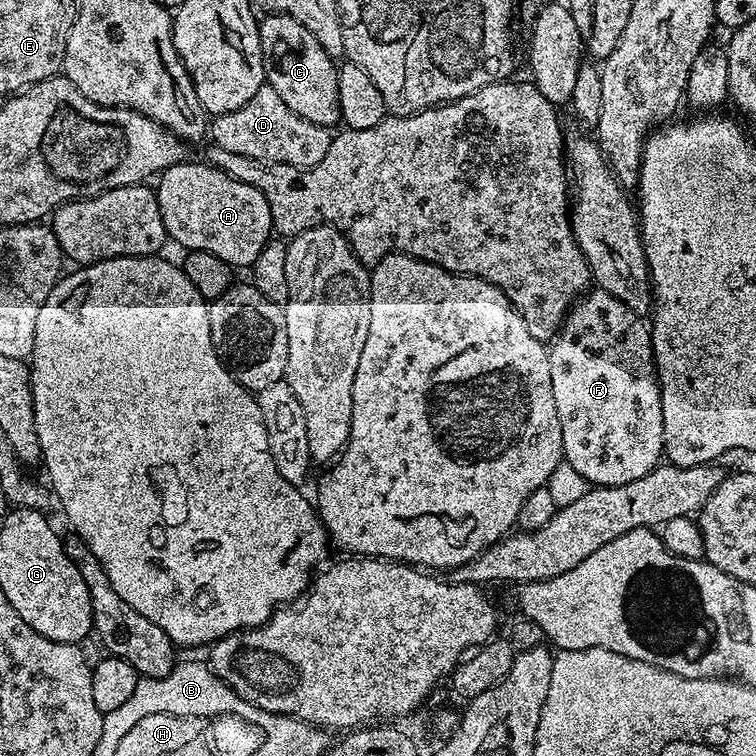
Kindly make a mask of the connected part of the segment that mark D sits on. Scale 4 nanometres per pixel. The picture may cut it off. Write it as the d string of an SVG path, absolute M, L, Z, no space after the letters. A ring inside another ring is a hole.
M267 86L260 88L258 94L246 102L246 106L217 116L210 124L210 140L215 147L267 164L289 164L299 168L318 166L318 162L326 158L332 138L333 133L329 129L308 122L290 110L290 106L282 102L278 90Z

